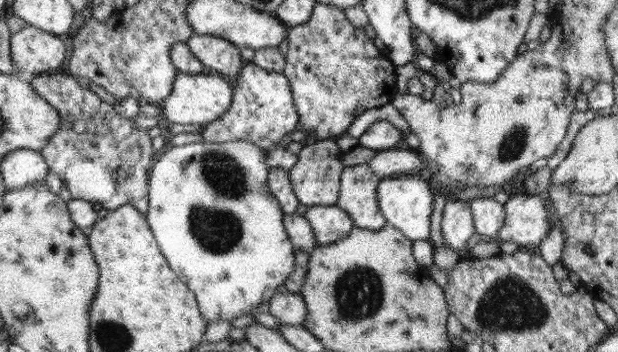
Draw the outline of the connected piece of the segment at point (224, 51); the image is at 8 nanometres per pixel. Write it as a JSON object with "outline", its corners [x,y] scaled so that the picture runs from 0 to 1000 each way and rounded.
{"outline":[[[314,94],[301,122],[312,156],[338,188],[345,207],[361,210],[371,233],[380,239],[393,193],[388,134],[351,102],[319,94]]]}

